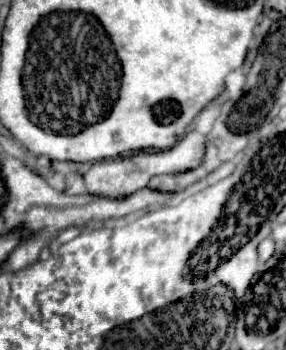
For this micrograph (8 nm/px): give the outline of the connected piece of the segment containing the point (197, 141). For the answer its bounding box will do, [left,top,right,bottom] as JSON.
[84,131,206,197]

